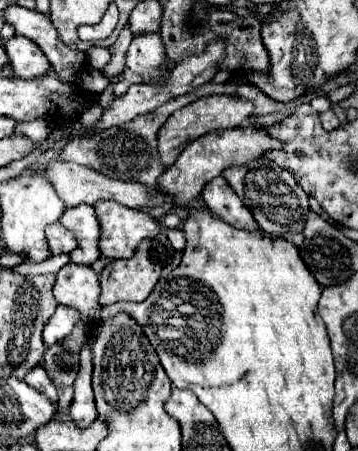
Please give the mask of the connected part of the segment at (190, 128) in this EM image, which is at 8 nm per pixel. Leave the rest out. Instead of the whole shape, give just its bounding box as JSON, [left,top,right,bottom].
[157,96,253,166]

